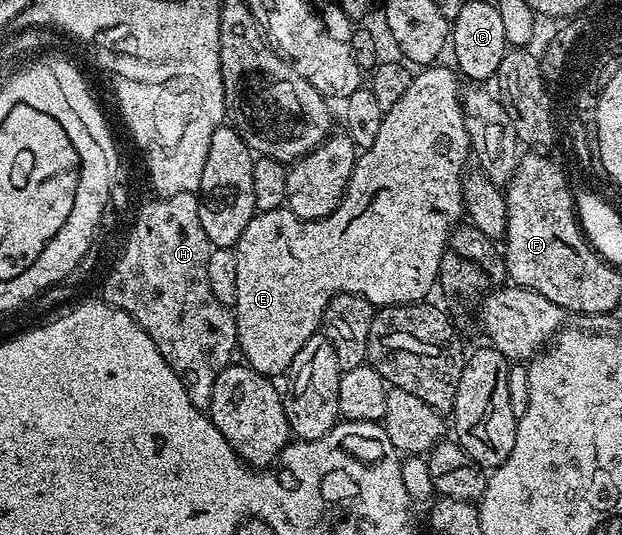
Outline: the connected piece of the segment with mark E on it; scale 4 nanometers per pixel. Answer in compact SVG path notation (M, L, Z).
M427 66L416 71L412 75L405 94L402 94L391 109L384 111L381 131L377 134L377 142L373 142L373 146L362 149L361 155L356 159L353 174L349 178L347 192L337 206L337 210L333 210L333 214L329 214L323 220L302 220L297 214L293 214L290 208L284 206L268 212L256 212L254 218L249 222L249 226L245 226L238 244L234 247L237 258L237 298L233 305L233 311L239 335L237 348L241 356L243 352L242 359L245 363L261 373L262 376L276 378L275 376L281 375L282 372L284 375L290 369L301 350L301 346L305 346L305 342L309 342L311 335L320 331L325 306L339 292L351 292L376 306L390 306L393 304L417 304L426 301L430 297L427 295L430 294L431 287L436 287L443 255L449 251L447 239L451 236L451 227L459 219L462 221L465 216L463 177L465 169L468 167L468 165L466 166L467 160L469 162L469 157L472 155L469 134L466 132L466 118L463 114L461 87L459 88L460 77L454 67L439 67Z

